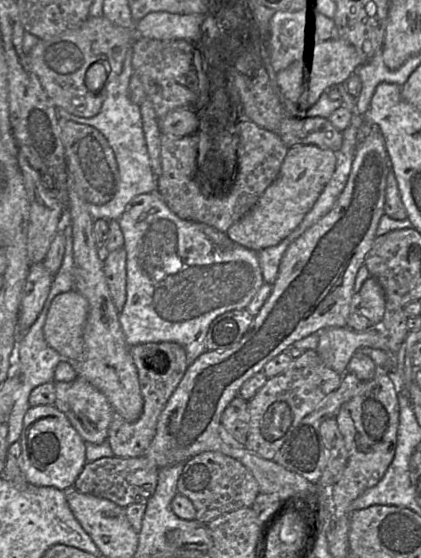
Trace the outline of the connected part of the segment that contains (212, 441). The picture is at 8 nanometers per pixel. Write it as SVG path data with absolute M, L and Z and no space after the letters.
M373 127L356 149L348 181L335 205L288 246L272 291L249 330L229 349L206 350L188 366L160 414L156 434L144 454L159 469L185 463L205 451L216 451L241 462L254 476L260 493L277 495L279 504L294 503L311 496L317 485L301 475L245 447L237 450L229 447L219 434L221 416L242 385L296 341L328 328L347 327L355 278L365 263L377 237L379 221L385 214L390 167L385 139L378 127Z

